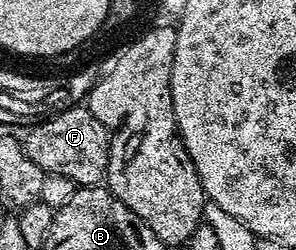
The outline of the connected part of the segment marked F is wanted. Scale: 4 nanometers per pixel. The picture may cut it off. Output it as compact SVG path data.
M84 104L75 105L54 117L46 117L36 122L26 133L29 134L23 137L23 144L27 155L31 163L39 163L45 174L63 175L77 187L97 187L106 180L111 134Z

